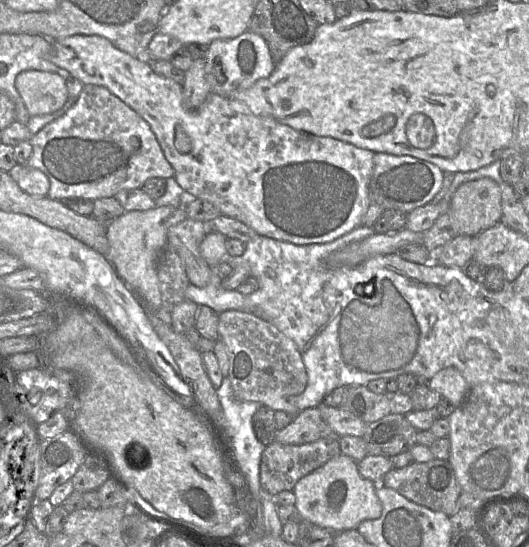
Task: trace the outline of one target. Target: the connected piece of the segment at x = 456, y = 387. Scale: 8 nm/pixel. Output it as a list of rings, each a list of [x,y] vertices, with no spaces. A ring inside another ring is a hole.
[[[446,367],[437,372],[429,380],[429,386],[456,407],[466,400],[471,389],[461,372],[455,367]]]

